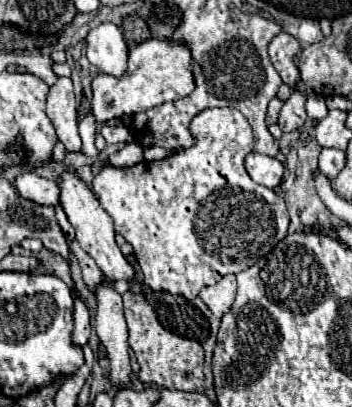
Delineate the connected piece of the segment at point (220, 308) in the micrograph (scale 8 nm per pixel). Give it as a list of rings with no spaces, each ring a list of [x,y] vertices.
[[[228,274],[222,280],[218,280],[214,286],[206,286],[200,290],[200,298],[218,318],[222,318],[222,314],[230,310],[234,296],[236,296],[236,276],[234,274]]]

